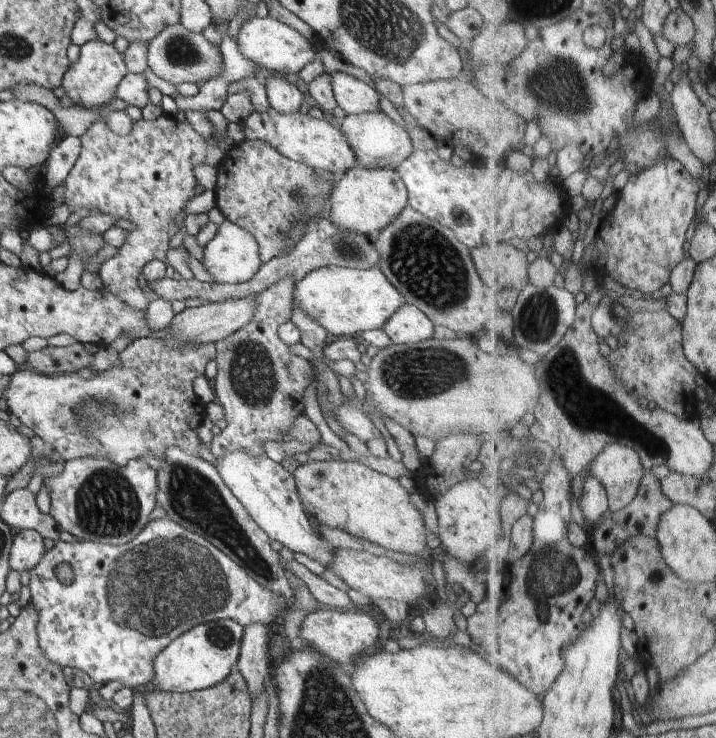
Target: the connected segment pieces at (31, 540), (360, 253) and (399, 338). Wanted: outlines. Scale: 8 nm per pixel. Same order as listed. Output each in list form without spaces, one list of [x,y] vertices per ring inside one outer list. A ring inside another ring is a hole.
[[[34,529],[15,532],[9,552],[11,568],[20,574],[24,570],[32,570],[46,552],[42,540],[42,535]]]
[[[328,215],[320,218],[312,224],[306,234],[296,244],[295,248],[282,253],[270,259],[267,263],[263,263],[258,272],[249,280],[240,284],[232,283],[216,283],[200,281],[193,282],[190,287],[180,284],[173,278],[164,277],[162,280],[150,284],[159,298],[172,301],[174,299],[186,299],[189,294],[206,300],[208,303],[224,302],[230,299],[241,299],[248,295],[256,295],[259,291],[266,290],[272,286],[278,279],[282,277],[290,277],[294,282],[298,282],[304,278],[311,270],[336,265],[339,267],[350,267],[351,269],[367,269],[376,267],[379,264],[381,254],[372,245],[376,242],[376,238],[368,238],[365,234],[358,234],[351,230],[339,229]]]
[[[404,302],[386,321],[383,329],[392,344],[405,345],[432,337],[434,325],[417,306]]]

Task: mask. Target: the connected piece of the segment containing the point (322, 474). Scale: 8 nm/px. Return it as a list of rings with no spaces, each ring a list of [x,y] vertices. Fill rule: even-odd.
[[[342,459],[316,462],[309,460],[294,470],[293,477],[303,507],[313,522],[340,528],[348,534],[365,538],[399,553],[412,553],[424,557],[430,551],[426,542],[426,525],[423,516],[410,502],[409,492],[399,483],[398,479],[380,474],[364,462]]]

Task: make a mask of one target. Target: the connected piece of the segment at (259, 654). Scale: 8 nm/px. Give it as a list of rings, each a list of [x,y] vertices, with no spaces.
[[[260,623],[246,625],[241,640],[241,652],[237,660],[236,670],[246,681],[247,691],[252,701],[265,692],[269,656],[269,642],[272,630],[270,626]]]

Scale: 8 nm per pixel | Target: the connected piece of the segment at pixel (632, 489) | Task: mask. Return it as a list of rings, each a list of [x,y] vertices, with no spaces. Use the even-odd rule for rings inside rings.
[[[614,443],[601,452],[589,471],[590,475],[598,477],[607,486],[611,509],[621,511],[640,494],[648,468],[638,450]]]

